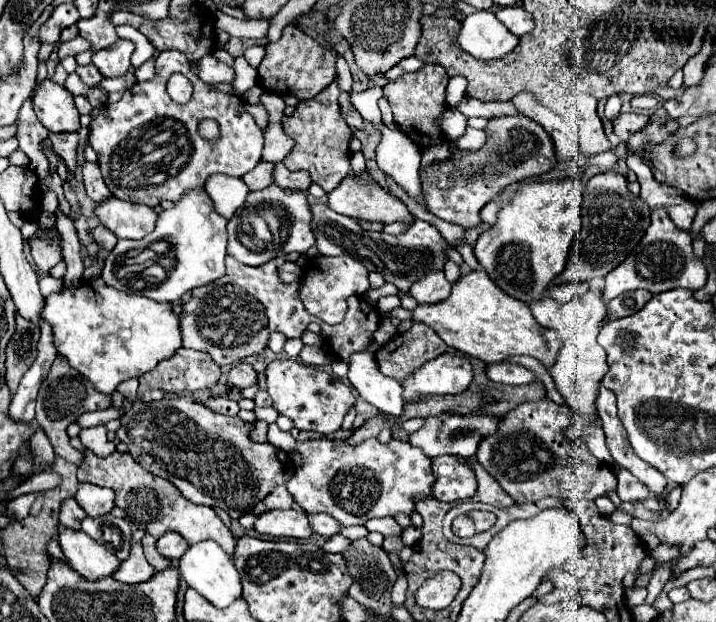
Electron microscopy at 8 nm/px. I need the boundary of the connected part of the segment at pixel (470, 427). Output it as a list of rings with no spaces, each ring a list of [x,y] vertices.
[[[442,412],[438,416],[428,416],[424,418],[424,426],[410,434],[410,444],[418,446],[420,450],[424,450],[424,454],[428,456],[442,456],[442,454],[456,454],[462,458],[472,458],[478,450],[478,444],[496,434],[500,428],[500,418],[496,416],[484,416],[484,414],[472,414],[472,416],[460,416],[460,414],[448,414]]]

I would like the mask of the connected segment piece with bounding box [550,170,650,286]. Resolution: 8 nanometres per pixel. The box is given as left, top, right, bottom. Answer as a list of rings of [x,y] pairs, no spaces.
[[[604,172],[594,176],[584,190],[582,206],[582,232],[572,244],[566,268],[550,284],[566,282],[590,282],[594,278],[604,278],[610,270],[620,266],[632,248],[642,240],[644,230],[650,226],[650,208],[626,188],[626,178],[616,172]]]

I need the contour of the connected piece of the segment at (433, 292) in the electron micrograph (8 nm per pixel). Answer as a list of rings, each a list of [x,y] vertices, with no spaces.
[[[430,272],[410,288],[410,294],[418,304],[436,304],[450,296],[452,286],[446,282],[444,272]]]

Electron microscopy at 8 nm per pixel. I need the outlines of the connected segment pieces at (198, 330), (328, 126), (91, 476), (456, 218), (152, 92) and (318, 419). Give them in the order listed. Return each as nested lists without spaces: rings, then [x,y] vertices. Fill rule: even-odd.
[[[284,256],[274,258],[260,268],[250,268],[236,258],[226,258],[226,274],[212,284],[192,290],[192,300],[184,304],[182,320],[182,346],[192,350],[204,350],[212,354],[212,360],[220,366],[230,366],[258,354],[266,348],[270,332],[282,332],[286,338],[300,338],[308,322],[316,322],[316,316],[304,310],[298,296],[298,280],[284,284],[278,276],[278,266],[286,262]]]
[[[336,80],[316,94],[316,98],[308,102],[300,102],[296,106],[296,112],[292,116],[282,118],[282,128],[284,132],[294,140],[292,150],[288,156],[282,160],[282,164],[288,170],[308,170],[312,176],[312,182],[320,184],[326,192],[334,190],[340,180],[348,176],[350,168],[350,138],[352,138],[352,128],[346,126],[340,106],[338,106],[338,94],[342,90],[338,88]]]
[[[86,450],[84,454],[86,454],[84,462],[78,466],[80,482],[90,482],[90,484],[112,488],[116,492],[116,506],[120,506],[126,512],[126,520],[132,522],[136,528],[140,528],[144,532],[150,532],[156,538],[160,538],[168,530],[176,530],[190,544],[198,544],[202,540],[214,540],[230,556],[234,554],[236,538],[232,536],[230,528],[216,516],[216,512],[210,506],[198,506],[198,504],[188,502],[180,494],[180,490],[176,490],[176,486],[172,482],[156,478],[150,472],[146,472],[130,456],[130,452],[126,452],[126,454],[114,452],[106,458],[100,458],[90,450]]]
[[[526,116],[492,118],[484,128],[488,140],[480,150],[454,150],[444,162],[420,170],[422,196],[426,208],[454,224],[474,228],[480,224],[480,208],[514,182],[540,176],[556,164],[554,144],[544,128]]]
[[[166,50],[162,52],[162,66],[156,62],[156,76],[146,82],[136,82],[130,92],[126,92],[120,100],[114,104],[104,104],[100,112],[94,118],[94,124],[90,124],[90,146],[98,154],[98,164],[102,170],[102,176],[106,180],[108,190],[112,196],[120,200],[130,200],[138,204],[146,204],[150,208],[158,206],[162,200],[180,200],[186,192],[202,188],[208,176],[222,172],[228,176],[240,178],[244,172],[250,172],[260,162],[262,152],[262,132],[256,126],[254,118],[244,110],[244,100],[236,94],[224,94],[214,90],[210,84],[200,82],[200,78],[192,72],[188,58],[178,50]],[[182,72],[184,76],[190,76],[194,84],[194,94],[188,104],[176,104],[170,100],[166,92],[166,80],[174,74]],[[202,120],[216,120],[220,126],[220,140],[208,142],[200,136],[198,124]]]
[[[292,358],[274,360],[268,364],[266,384],[268,384],[268,392],[274,400],[274,408],[280,414],[288,416],[296,428],[314,430],[318,434],[336,432],[342,426],[342,420],[348,414],[348,410],[354,408],[354,404],[356,404],[352,388],[346,386],[338,376],[328,374],[322,368],[302,364]]]

